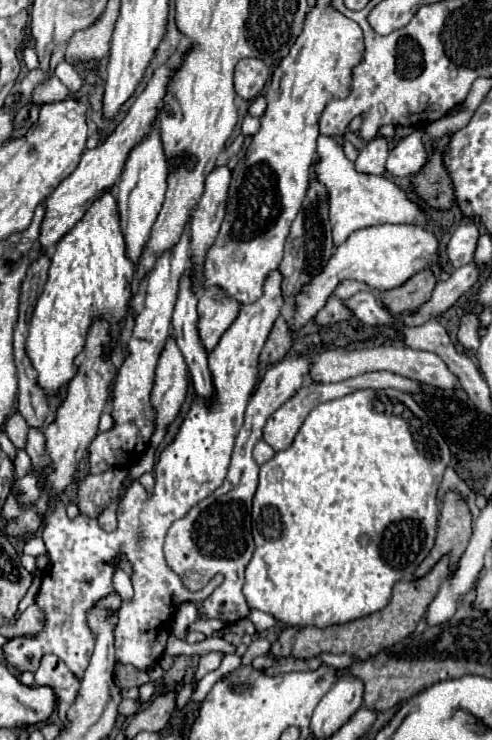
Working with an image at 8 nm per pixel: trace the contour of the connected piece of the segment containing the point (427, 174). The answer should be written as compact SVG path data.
M450 134L434 144L434 154L430 154L426 166L414 176L414 186L418 196L426 200L432 208L448 208L454 202L452 182L442 164L442 154L446 150L448 140Z

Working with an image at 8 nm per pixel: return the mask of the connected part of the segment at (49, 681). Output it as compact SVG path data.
M46 654L42 656L38 670L34 672L34 680L36 684L40 686L44 684L54 690L56 712L60 714L60 720L66 724L66 710L74 702L78 688L80 688L78 678L70 672L70 668L66 668L66 664L62 664L62 660L58 660L58 656Z

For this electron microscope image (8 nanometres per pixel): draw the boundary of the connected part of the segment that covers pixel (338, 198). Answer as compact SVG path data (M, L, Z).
M320 136L318 138L318 180L328 186L330 194L330 224L334 234L334 244L342 244L354 230L368 228L376 224L418 224L428 226L430 214L416 202L412 202L406 192L396 186L386 176L372 176L372 174L360 174L354 170L354 164L344 156L342 146L330 138Z

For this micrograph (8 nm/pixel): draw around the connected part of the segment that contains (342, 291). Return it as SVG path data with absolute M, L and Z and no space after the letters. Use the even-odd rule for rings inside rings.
M342 280L338 284L338 288L334 290L334 294L338 298L350 298L354 296L356 292L362 292L362 290L368 290L368 286L364 282L358 282L358 280Z

